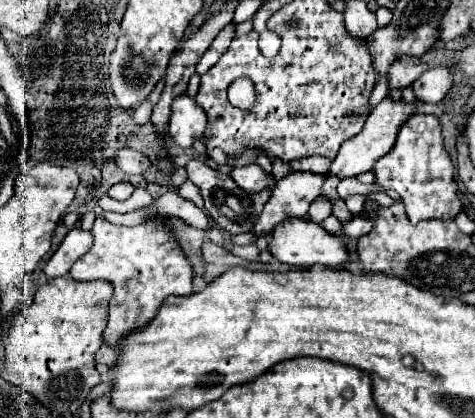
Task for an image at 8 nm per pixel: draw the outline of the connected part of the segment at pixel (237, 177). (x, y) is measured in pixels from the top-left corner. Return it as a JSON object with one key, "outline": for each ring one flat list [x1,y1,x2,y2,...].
{"outline":[[243,165,243,167,233,167,229,171,229,177,243,189,243,191,261,191,267,185,273,185,275,179,267,175,259,165]]}

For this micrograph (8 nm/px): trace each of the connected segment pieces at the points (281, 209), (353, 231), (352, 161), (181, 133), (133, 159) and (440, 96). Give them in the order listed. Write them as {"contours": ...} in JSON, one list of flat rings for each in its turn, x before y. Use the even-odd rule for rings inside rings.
{"contours":[[[295,171,277,181,271,199,267,201,259,221,253,227,253,233,269,235,285,219,305,219,311,201,321,193,321,185,325,183,325,179,325,175]],[[359,216,354,217,349,223,343,224,342,227,344,234,354,239,367,235,373,229,373,225,369,221]],[[389,97,383,99,383,101,371,111,371,115,367,117,363,131,361,131,359,135,347,139,347,141,341,145,339,155,337,155,337,157,333,159,333,163,331,163,331,175,337,175,339,179,345,179,345,177,357,177,357,175,361,175,361,173,365,173,365,171,371,171,373,165,375,165,381,157,385,157,385,155,391,151,391,147,395,145,395,139,397,139,397,133,399,133,401,125,403,125,411,115,415,115,415,113,417,113,415,105,407,105,407,103,403,103,403,101,393,101,393,99,389,99]],[[181,95,171,105,169,137,177,147,189,149,197,139,203,137,207,125,207,113,189,95]],[[119,149,115,153,115,163,121,171,131,175,143,175,151,167,151,161,135,149]],[[433,67,427,69,415,83,415,97,423,103,439,103,445,99,449,89,453,87,453,73,449,67]]]}

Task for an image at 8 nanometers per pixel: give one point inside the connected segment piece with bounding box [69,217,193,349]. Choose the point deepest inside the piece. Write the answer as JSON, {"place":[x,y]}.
{"place":[145,265]}

